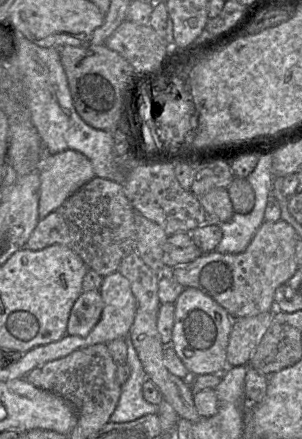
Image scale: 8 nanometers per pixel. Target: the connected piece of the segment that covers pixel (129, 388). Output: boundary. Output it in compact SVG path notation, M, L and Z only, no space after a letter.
M124 339L127 345L126 364L130 369L130 376L121 385L121 394L118 404L111 414L110 422L123 423L136 420L147 414L157 414L158 405L148 403L142 393L142 386L150 380L137 356L131 339Z

